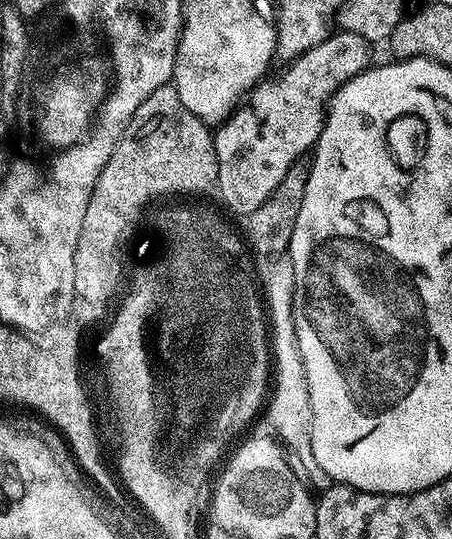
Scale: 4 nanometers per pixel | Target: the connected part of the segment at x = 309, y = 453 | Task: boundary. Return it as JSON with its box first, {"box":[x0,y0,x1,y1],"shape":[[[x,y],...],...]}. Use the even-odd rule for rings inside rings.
{"box":[258,255,333,491],"shape":[[[276,255],[265,261],[268,262],[264,266],[263,264],[259,266],[258,277],[262,282],[263,300],[266,302],[267,320],[270,322],[271,348],[274,350],[274,388],[266,405],[266,414],[268,413],[269,423],[276,428],[275,436],[294,458],[307,484],[313,490],[323,491],[333,484],[333,479],[330,475],[326,475],[326,471],[322,471],[318,459],[314,459],[308,384],[304,375],[304,364],[300,362],[300,352],[296,346],[296,332],[292,322],[292,288],[294,287],[292,258],[287,255]]]}

